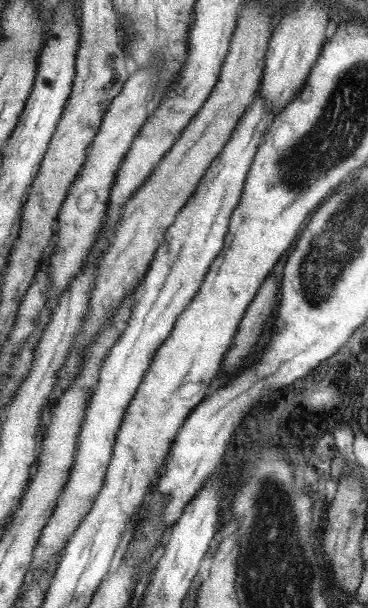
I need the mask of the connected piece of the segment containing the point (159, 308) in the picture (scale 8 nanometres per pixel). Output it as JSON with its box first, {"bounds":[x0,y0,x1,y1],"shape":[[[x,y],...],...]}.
{"bounds":[25,93,271,584],"shape":[[[257,93],[253,102],[243,110],[221,152],[209,163],[193,195],[187,199],[175,215],[174,221],[167,227],[163,243],[155,250],[144,275],[145,291],[139,300],[135,300],[125,321],[125,329],[121,331],[119,339],[115,340],[99,368],[97,385],[91,397],[87,399],[83,421],[77,433],[73,465],[69,467],[67,481],[59,493],[51,517],[41,529],[37,545],[33,547],[33,559],[30,572],[26,574],[25,584],[35,572],[39,574],[39,570],[45,568],[47,562],[51,562],[51,558],[64,547],[67,538],[82,522],[99,488],[103,486],[107,462],[111,458],[115,432],[119,428],[121,416],[139,387],[157,348],[173,330],[175,319],[189,305],[211,262],[222,250],[232,210],[239,202],[247,170],[253,162],[254,154],[262,142],[263,133],[271,118],[271,110],[267,110],[265,100]]]}

